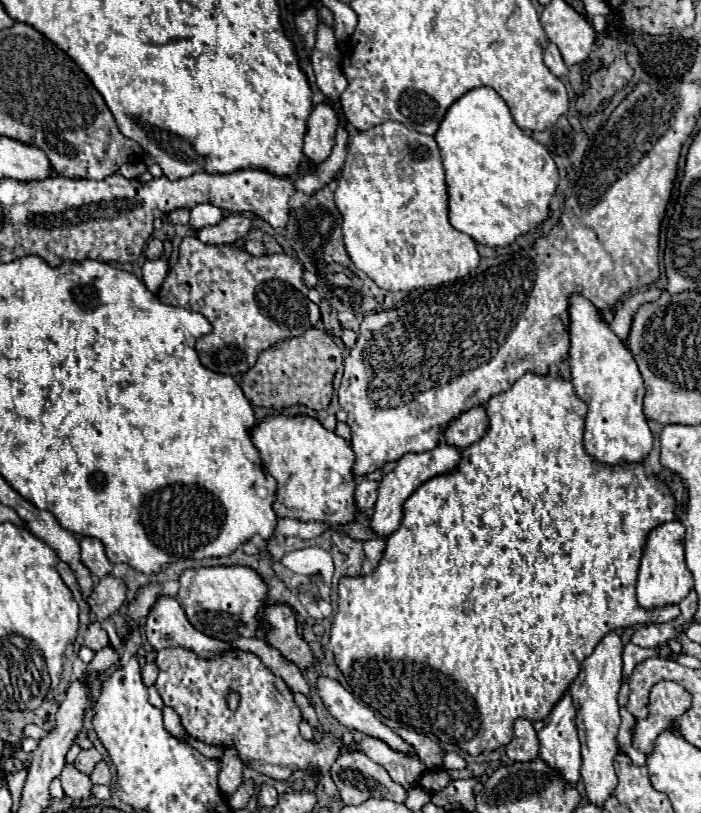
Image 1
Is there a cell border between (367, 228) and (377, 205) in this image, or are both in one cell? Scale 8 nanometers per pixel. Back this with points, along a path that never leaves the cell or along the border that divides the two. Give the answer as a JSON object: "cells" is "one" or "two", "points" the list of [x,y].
{"cells":"one","points":[[368,217]]}

